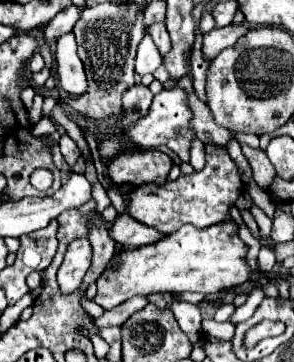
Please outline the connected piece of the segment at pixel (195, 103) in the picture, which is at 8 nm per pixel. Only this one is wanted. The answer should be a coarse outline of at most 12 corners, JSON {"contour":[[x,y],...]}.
{"contour":[[189,76],[163,86],[189,94],[193,130],[203,144],[227,148],[231,130],[215,124],[211,110],[193,92]]}

